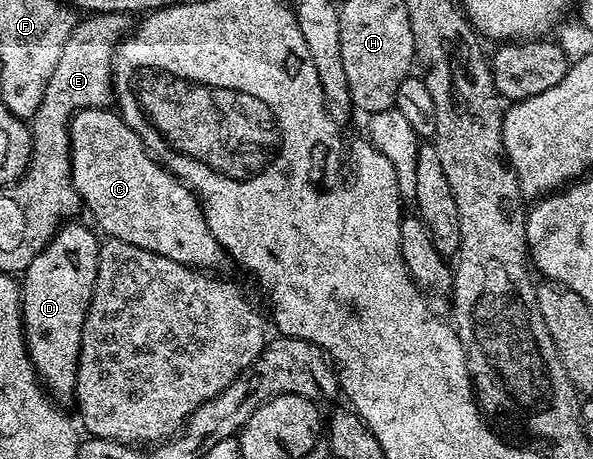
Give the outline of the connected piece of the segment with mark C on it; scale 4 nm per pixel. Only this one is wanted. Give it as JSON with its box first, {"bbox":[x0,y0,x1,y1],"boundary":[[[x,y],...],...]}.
{"bbox":[68,107,226,270],"boundary":[[[107,107],[87,108],[76,113],[68,125],[68,146],[72,177],[80,195],[80,203],[86,212],[88,208],[89,214],[96,219],[95,227],[101,233],[104,231],[105,237],[130,242],[130,246],[162,254],[162,258],[174,258],[174,262],[182,262],[187,268],[216,270],[212,268],[226,260],[224,248],[210,233],[196,193],[156,161],[144,144],[144,139],[134,130],[130,130],[130,126],[120,117],[119,111]]]}

